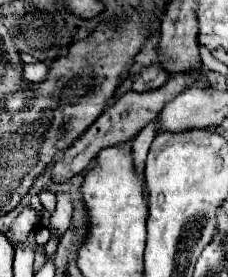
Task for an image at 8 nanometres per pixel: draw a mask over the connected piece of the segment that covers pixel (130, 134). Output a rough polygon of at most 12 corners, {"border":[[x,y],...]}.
{"border":[[195,75],[121,95],[51,169],[67,183],[105,149],[133,139]]}

